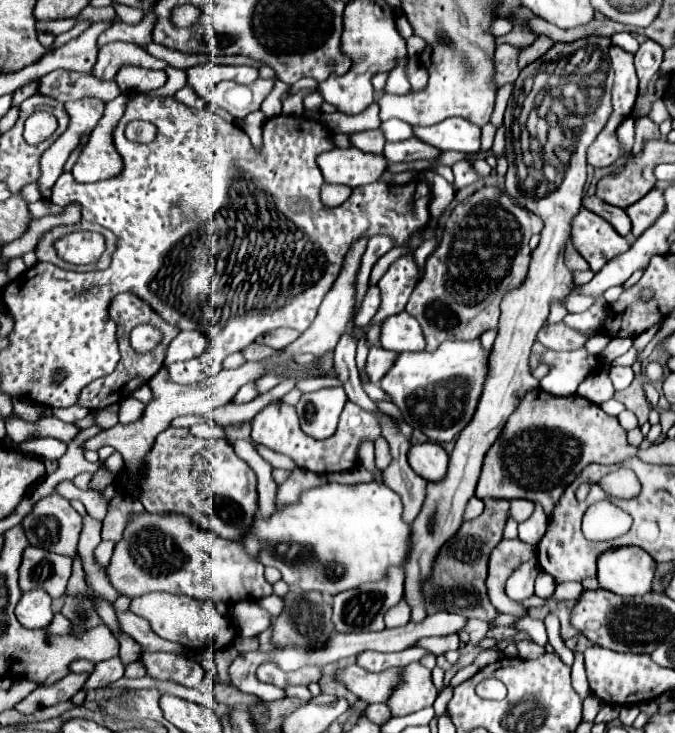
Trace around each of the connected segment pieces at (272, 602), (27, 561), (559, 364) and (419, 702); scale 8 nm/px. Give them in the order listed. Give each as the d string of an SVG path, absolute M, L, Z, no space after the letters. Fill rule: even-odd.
M269 595L269 597L265 597L265 599L257 601L257 603L259 603L263 609L267 609L273 617L277 617L279 611L283 611L283 599L277 597L277 595Z
M29 545L23 551L23 561L19 567L19 587L21 591L43 589L53 599L65 595L67 581L71 577L71 561L57 553Z
M547 349L543 355L543 363L551 365L551 371L547 377L541 379L541 389L563 397L563 395L575 395L579 383L599 369L599 359L589 355L585 349L577 351L551 351Z
M411 663L403 669L403 685L391 693L387 705L393 717L403 717L431 707L437 695L439 693L431 681L431 671L421 663Z

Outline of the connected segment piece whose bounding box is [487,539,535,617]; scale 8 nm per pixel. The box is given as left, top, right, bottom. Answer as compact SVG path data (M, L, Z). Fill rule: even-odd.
M503 539L489 557L489 575L487 575L487 595L489 601L495 605L495 609L499 613L507 613L513 617L525 617L527 609L517 603L511 601L505 593L505 581L507 577L511 577L511 573L525 561L529 561L533 557L535 549L533 545L527 545L519 539Z

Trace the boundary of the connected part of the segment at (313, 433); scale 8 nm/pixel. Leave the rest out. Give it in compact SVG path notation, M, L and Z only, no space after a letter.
M341 387L305 393L297 403L301 429L313 439L331 437L337 429L337 421L345 403L347 395L343 393Z

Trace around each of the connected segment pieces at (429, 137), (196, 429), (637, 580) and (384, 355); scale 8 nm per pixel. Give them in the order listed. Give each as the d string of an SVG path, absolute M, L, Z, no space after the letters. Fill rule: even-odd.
M451 117L431 127L415 127L415 137L441 149L477 153L481 149L481 129L467 119Z
M202 423L202 424L197 424L197 425L191 426L187 429L189 430L189 433L191 433L191 435L193 435L194 437L197 437L199 439L225 438L224 427L217 425L217 424L209 425L209 424Z
M615 547L599 553L597 581L617 595L645 595L651 591L655 561L639 547Z
M371 347L369 359L367 359L369 379L373 379L377 383L383 377L383 373L387 373L387 369L391 369L391 365L395 363L395 357L397 357L397 353L391 353L381 347Z

